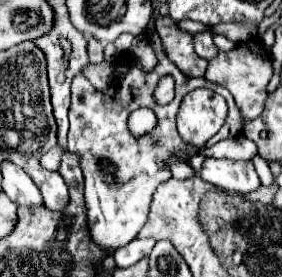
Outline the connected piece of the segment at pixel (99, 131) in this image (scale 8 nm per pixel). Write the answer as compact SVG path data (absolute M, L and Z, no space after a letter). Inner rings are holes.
M157 34L151 36L151 44L153 44L153 48L155 48L155 52L157 52L157 56L159 56L159 66L157 66L157 70L155 70L153 74L143 76L143 72L141 72L139 66L133 62L133 58L131 58L129 54L121 54L119 60L123 60L123 62L129 64L129 72L127 72L127 76L117 78L105 92L97 92L97 90L91 86L91 82L85 82L85 76L83 76L83 74L77 74L77 76L73 78L73 84L71 84L69 152L75 152L75 154L81 156L81 168L83 168L83 174L85 174L85 202L87 202L89 230L91 230L91 238L93 238L101 248L113 248L113 250L117 250L117 248L129 244L129 242L139 234L139 230L143 228L143 222L147 222L147 204L151 202L151 196L153 196L157 184L161 184L163 180L171 178L171 172L169 172L169 168L165 166L165 162L167 162L169 158L175 158L175 156L179 158L179 156L183 156L185 150L187 150L189 154L183 156L181 160L187 162L187 158L193 156L193 154L199 150L199 148L189 148L189 146L185 146L185 142L179 138L179 132L177 132L177 128L175 128L175 124L177 124L177 122L175 122L175 116L177 116L177 112L179 112L181 100L183 100L193 88L201 88L201 86L203 86L203 88L211 88L211 90L215 90L217 94L221 94L221 96L227 100L227 106L229 106L227 120L225 120L223 128L217 132L215 140L209 142L207 146L217 144L219 140L233 138L233 136L241 134L241 126L243 126L239 108L235 106L233 96L229 94L227 88L223 88L223 86L219 86L219 84L213 84L213 82L209 82L209 80L205 80L205 78L187 78L187 76L183 76L183 74L171 64L171 60L165 56L163 46L161 46L161 40L159 40ZM163 76L173 76L173 80L175 80L175 98L173 98L169 104L157 104L157 102L155 102L155 96L153 96L153 92L155 92L155 88L157 88L157 84L159 84L159 80L161 80ZM139 106L151 108L151 110L157 114L159 124L157 124L157 128L155 128L149 136L133 138L133 136L129 134L129 130L127 130L127 116L131 114L131 110L135 110L135 108L139 108ZM103 158L111 160L111 162L117 166L115 174L107 174L107 172L103 170L103 166L101 166L101 160L103 160Z

